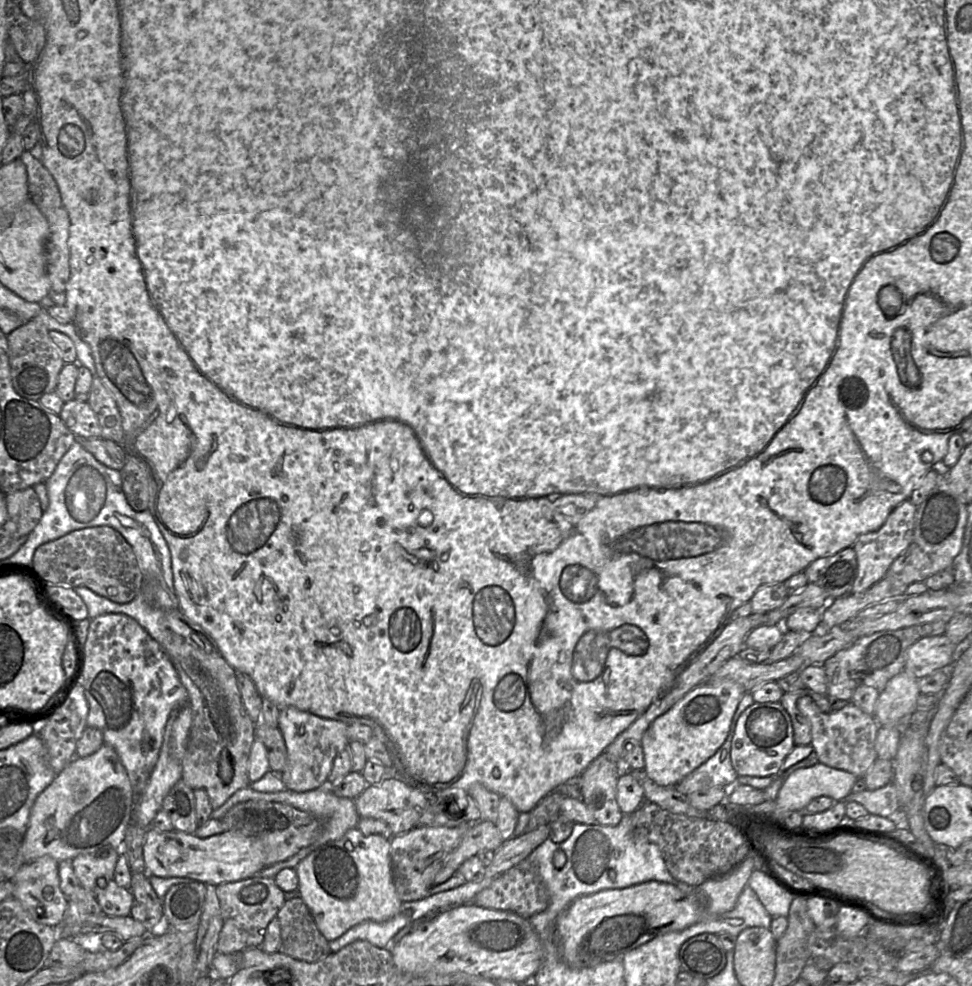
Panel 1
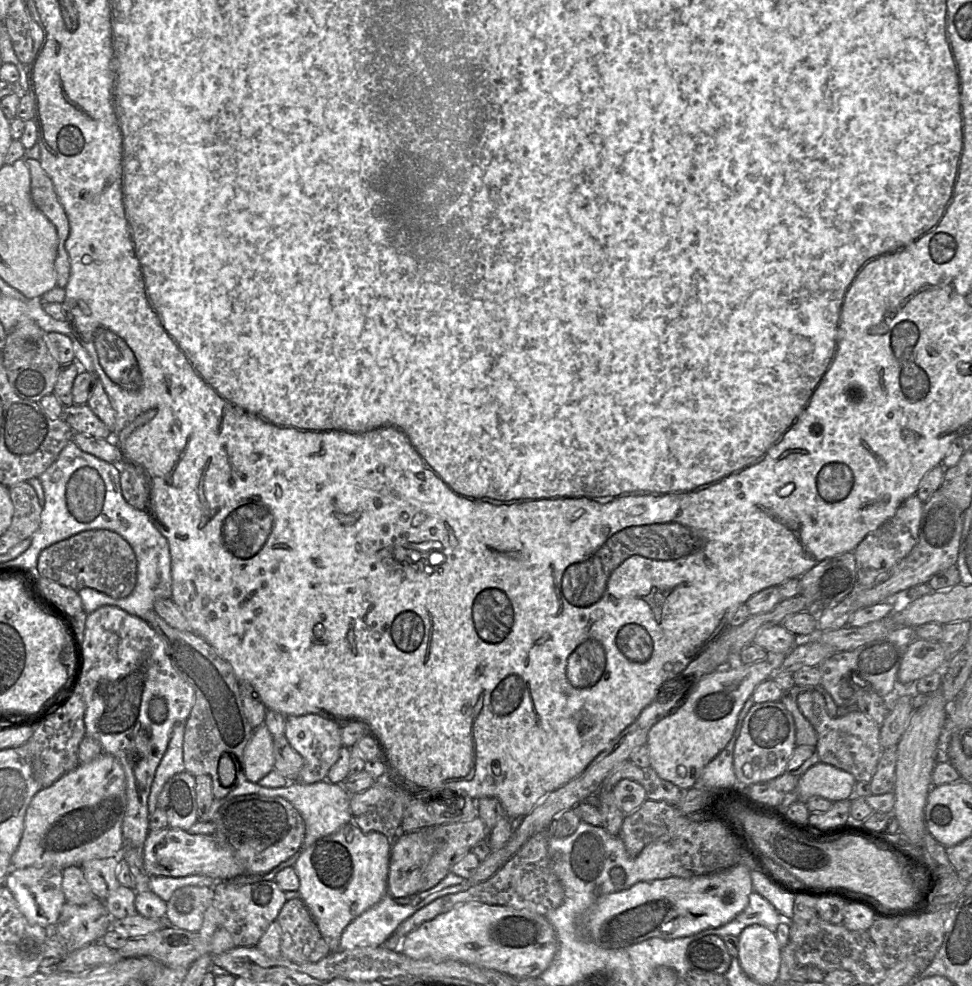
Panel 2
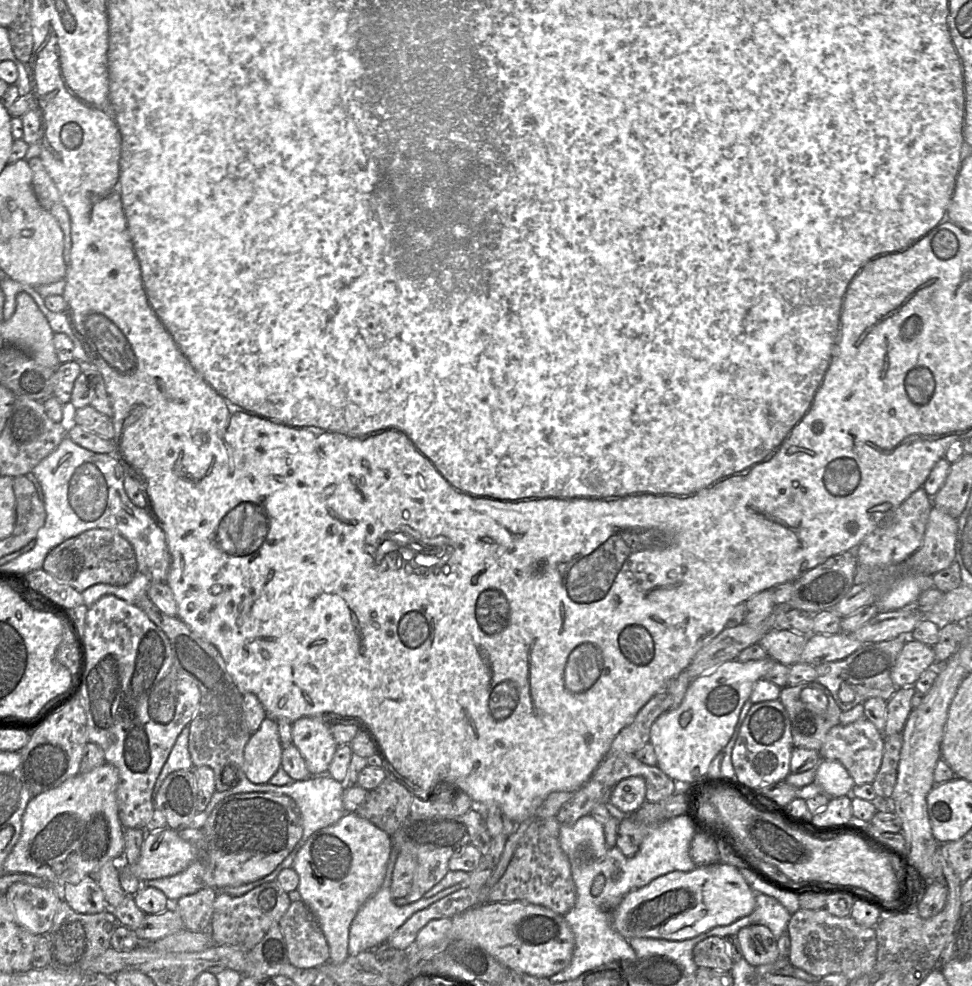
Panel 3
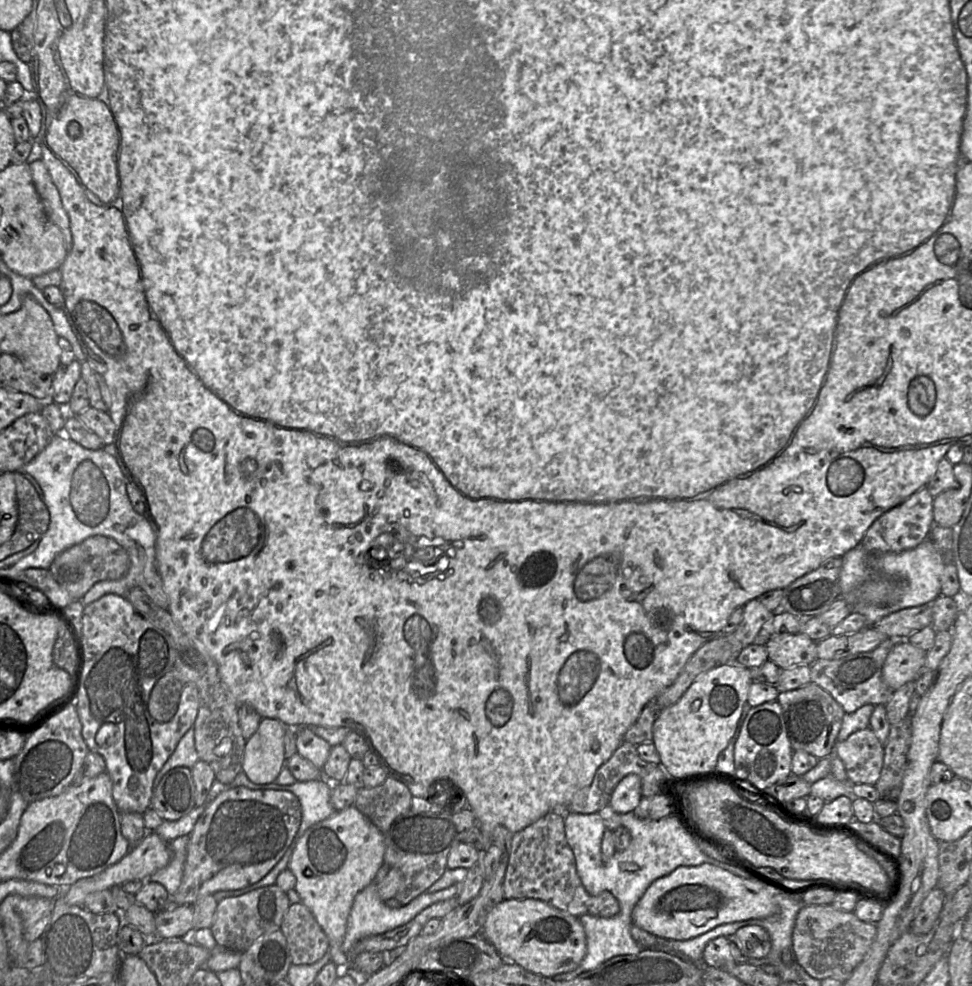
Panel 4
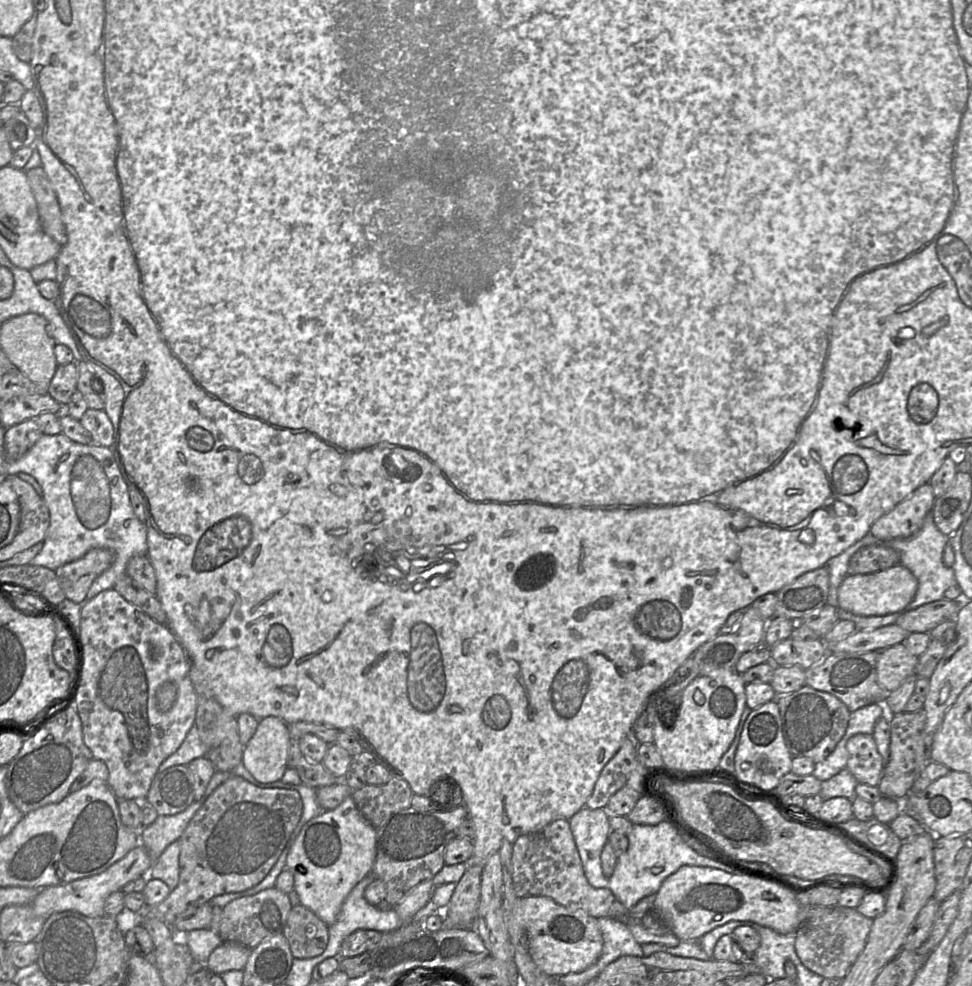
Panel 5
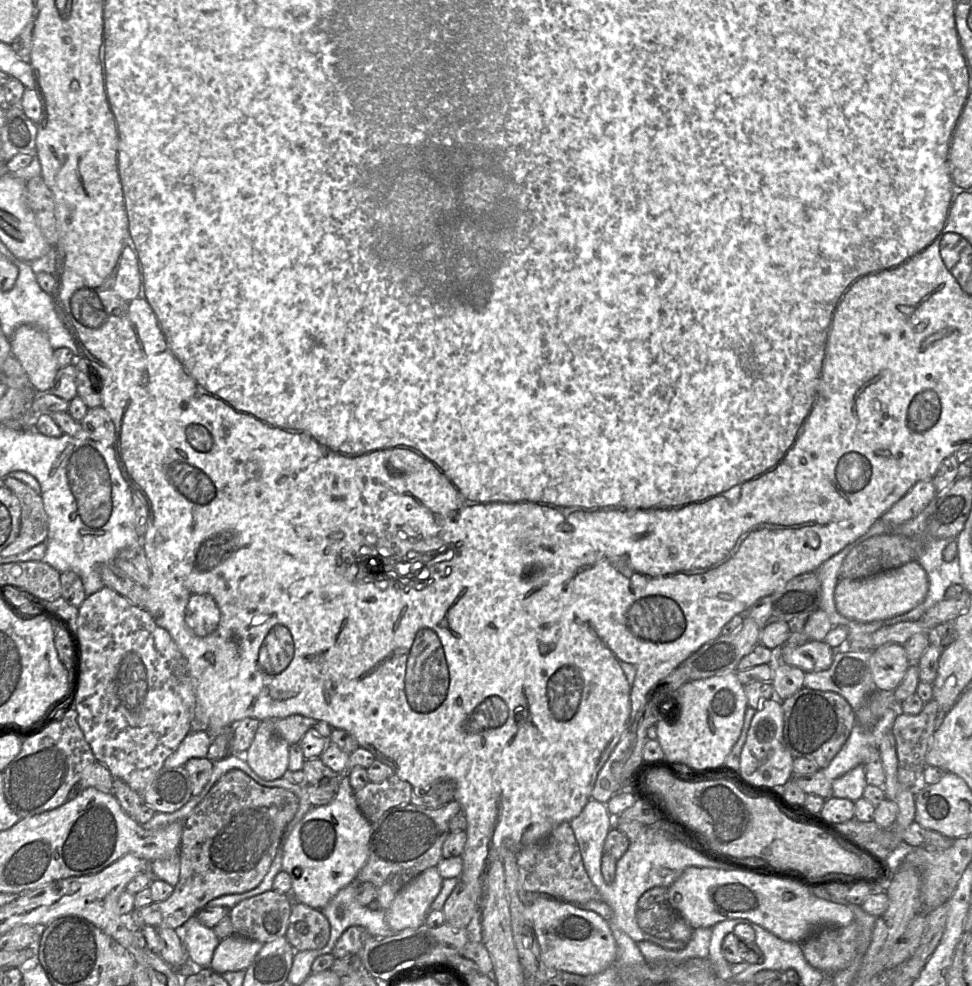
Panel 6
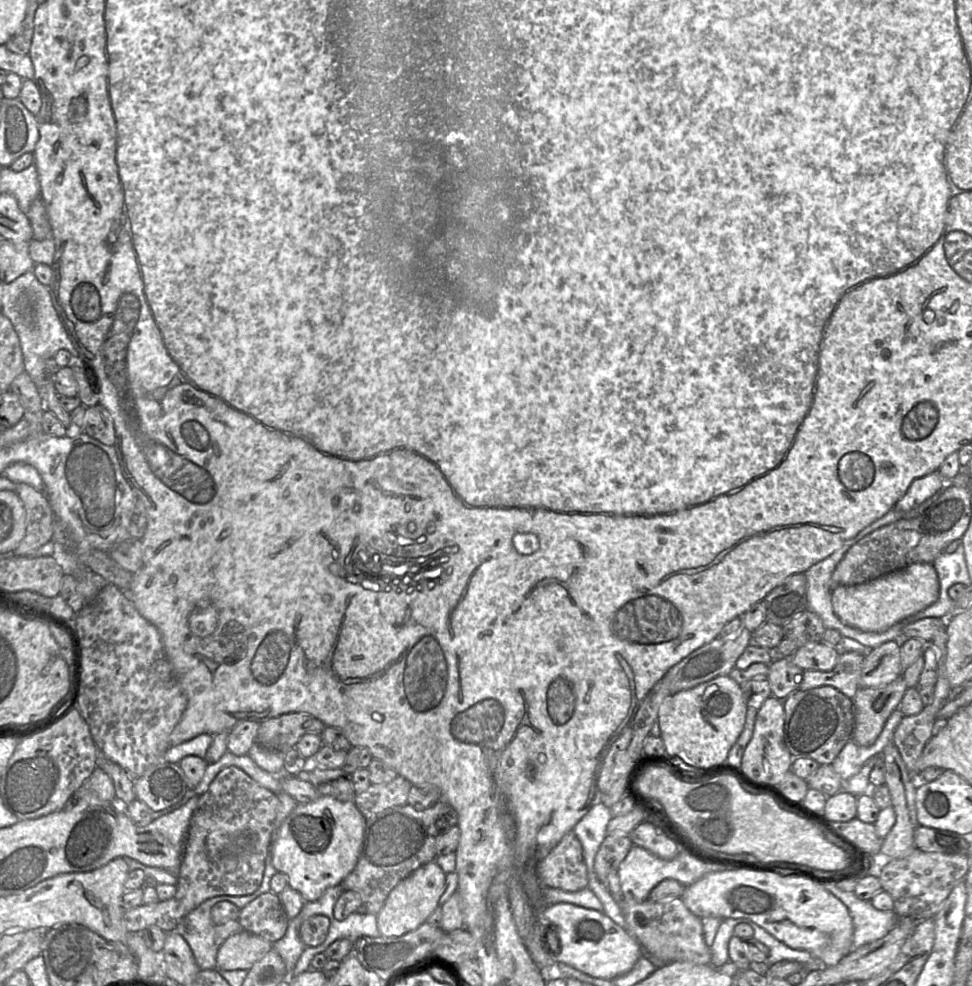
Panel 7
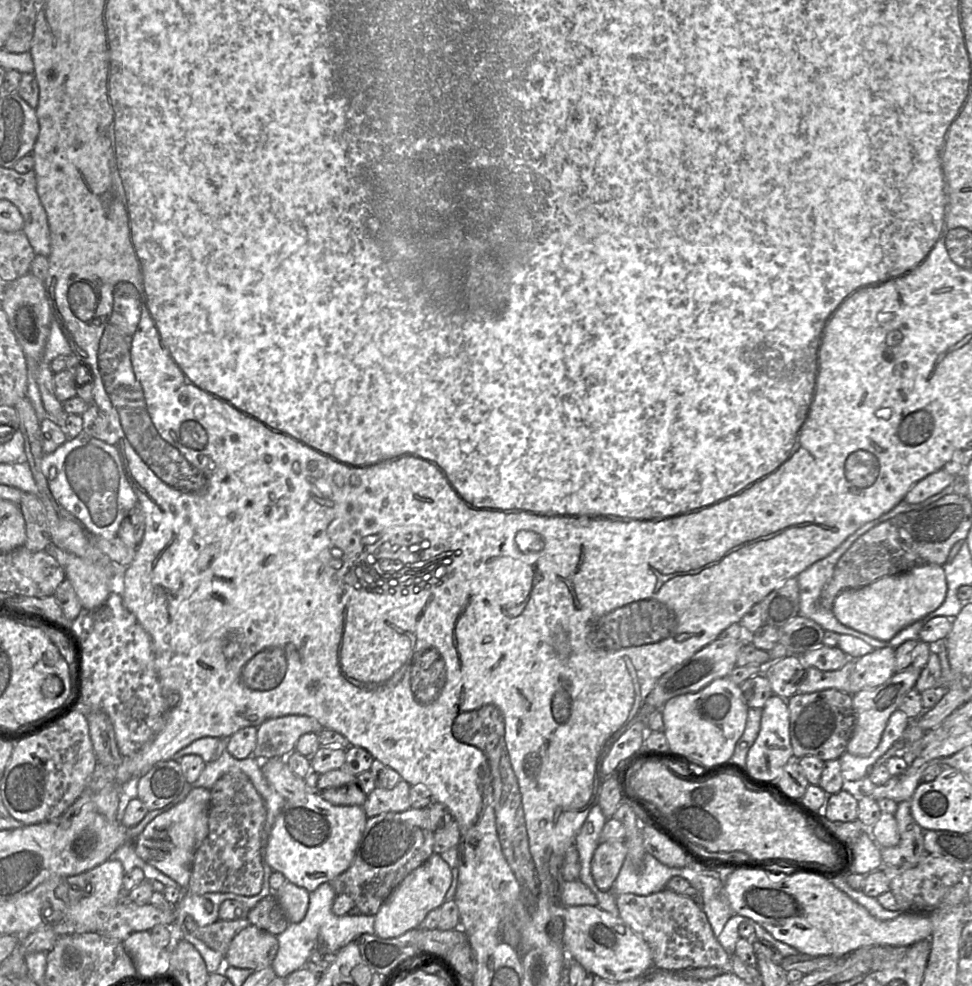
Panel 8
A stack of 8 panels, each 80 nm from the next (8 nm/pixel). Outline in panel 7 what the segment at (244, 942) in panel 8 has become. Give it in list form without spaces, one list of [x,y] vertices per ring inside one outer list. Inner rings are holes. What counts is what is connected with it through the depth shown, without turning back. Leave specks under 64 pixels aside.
[[[241,931],[228,937],[219,947],[216,958],[218,970],[249,970],[271,949],[273,943],[251,933]]]

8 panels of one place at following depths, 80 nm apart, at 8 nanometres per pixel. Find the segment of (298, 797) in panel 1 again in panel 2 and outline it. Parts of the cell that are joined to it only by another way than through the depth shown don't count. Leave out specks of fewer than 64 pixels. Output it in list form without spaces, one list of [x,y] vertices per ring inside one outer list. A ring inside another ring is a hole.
[[[246,780],[242,785],[229,792],[224,798],[214,798],[209,811],[199,817],[198,821],[212,822],[217,811],[225,803],[234,797],[248,794],[257,794],[265,797],[280,797],[289,801],[299,811],[306,827],[306,835],[301,847],[299,848],[301,851],[309,848],[317,840],[338,831],[342,826],[352,822],[353,819],[353,815],[350,810],[351,794],[343,787],[342,784],[333,784],[328,780],[323,780],[313,784],[289,782],[286,787],[268,788],[260,786],[258,783]]]

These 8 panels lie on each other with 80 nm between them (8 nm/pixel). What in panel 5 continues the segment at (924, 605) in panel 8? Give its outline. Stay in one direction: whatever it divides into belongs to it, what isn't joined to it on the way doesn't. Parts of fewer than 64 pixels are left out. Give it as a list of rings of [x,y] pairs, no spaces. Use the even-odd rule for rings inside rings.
[[[900,564],[872,574],[847,575],[838,588],[838,607],[860,616],[906,612],[903,610],[913,600],[917,588],[916,577]]]

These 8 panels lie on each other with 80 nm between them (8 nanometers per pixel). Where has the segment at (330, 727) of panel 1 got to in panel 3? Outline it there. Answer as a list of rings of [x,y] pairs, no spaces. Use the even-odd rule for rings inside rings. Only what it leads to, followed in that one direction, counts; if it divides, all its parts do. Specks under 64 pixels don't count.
[[[303,717],[292,723],[292,744],[300,751],[312,776],[328,772],[338,748],[330,726],[312,717]]]

